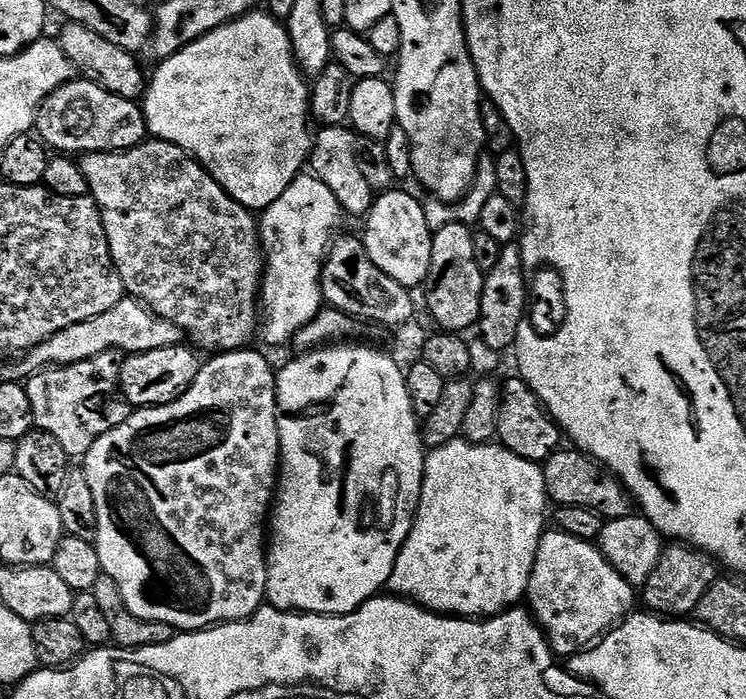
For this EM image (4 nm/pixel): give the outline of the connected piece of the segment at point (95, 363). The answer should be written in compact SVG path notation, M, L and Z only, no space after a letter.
M103 352L82 362L45 368L26 380L35 427L58 440L69 458L87 456L90 446L110 430L122 426L130 415L127 400L118 395L121 353Z

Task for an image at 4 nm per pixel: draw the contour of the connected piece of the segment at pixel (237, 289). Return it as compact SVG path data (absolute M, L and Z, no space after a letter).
M148 138L145 139L143 144L128 148L124 152L89 152L79 157L78 163L88 183L88 191L100 211L102 226L106 230L106 242L110 246L110 258L118 270L118 278L122 278L125 293L131 299L140 301L155 316L160 316L166 322L176 326L187 339L189 336L193 340L191 343L197 349L205 348L208 354L247 349L251 345L248 343L251 342L252 335L255 337L258 332L260 285L264 278L264 261L266 259L264 250L260 246L260 230L257 217L236 202L195 157L188 155L168 141Z

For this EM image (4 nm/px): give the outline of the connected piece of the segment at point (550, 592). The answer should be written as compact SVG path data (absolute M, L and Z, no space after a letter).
M548 530L541 536L526 604L557 657L575 656L595 645L633 611L635 600L637 603L637 589L606 562L593 541L559 530Z

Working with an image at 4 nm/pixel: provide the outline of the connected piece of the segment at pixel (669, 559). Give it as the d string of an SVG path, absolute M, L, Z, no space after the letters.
M672 542L665 547L660 555L658 566L654 566L654 574L642 585L642 604L647 611L665 618L688 618L695 613L698 602L702 602L702 594L710 590L710 586L718 579L718 561L715 556L710 556L699 548L692 548L689 544Z

